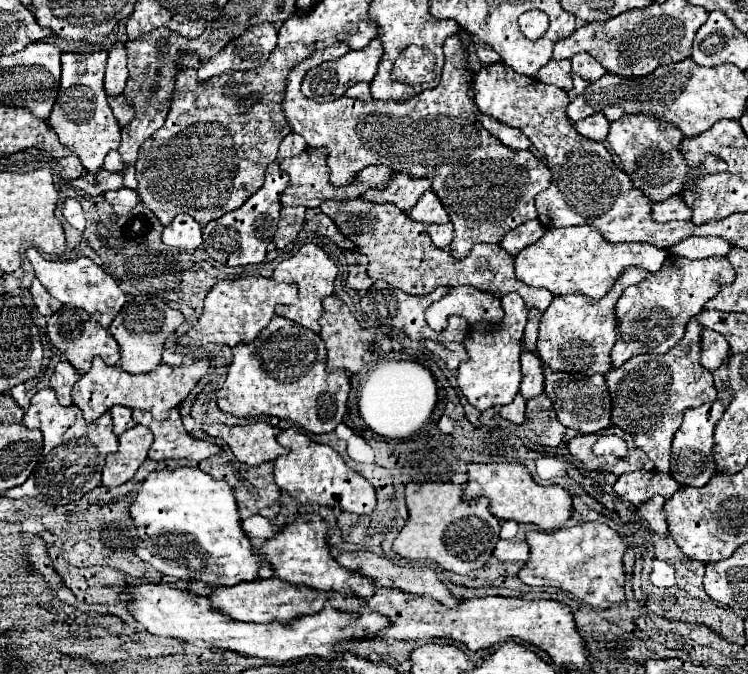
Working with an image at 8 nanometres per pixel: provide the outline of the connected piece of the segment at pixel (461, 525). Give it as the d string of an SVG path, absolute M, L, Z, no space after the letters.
M408 483L406 485L408 521L394 539L392 551L406 559L432 559L440 567L466 575L482 569L490 559L500 533L500 521L488 511L488 499L462 499L460 485L454 483Z

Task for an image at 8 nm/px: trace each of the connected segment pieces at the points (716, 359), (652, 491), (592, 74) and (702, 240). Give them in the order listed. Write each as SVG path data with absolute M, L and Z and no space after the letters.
M704 329L702 331L702 365L708 371L714 371L728 357L730 357L730 345L728 345L728 341L720 333L716 333L712 329Z
M656 469L652 471L634 471L620 475L618 481L614 483L614 491L628 499L632 505L640 505L654 495L662 497L672 497L680 485L672 479L672 475L660 473Z
M578 53L572 57L572 73L580 75L588 83L592 83L592 81L600 79L606 73L606 69L596 59L592 59L592 55Z
M690 237L670 249L670 253L674 253L674 255L682 255L682 257L690 257L690 259L726 255L728 251L730 251L730 243L724 239L716 239L716 237Z

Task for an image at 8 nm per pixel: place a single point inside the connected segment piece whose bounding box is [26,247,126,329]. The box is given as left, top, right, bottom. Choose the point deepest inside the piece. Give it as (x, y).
(81, 283)

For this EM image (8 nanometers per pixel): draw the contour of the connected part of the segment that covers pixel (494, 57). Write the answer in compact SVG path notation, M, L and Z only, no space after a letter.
M476 45L476 53L480 55L480 61L482 61L482 63L486 63L486 65L492 65L492 63L502 61L502 59L500 59L500 55L498 55L494 49L484 47L484 45Z

